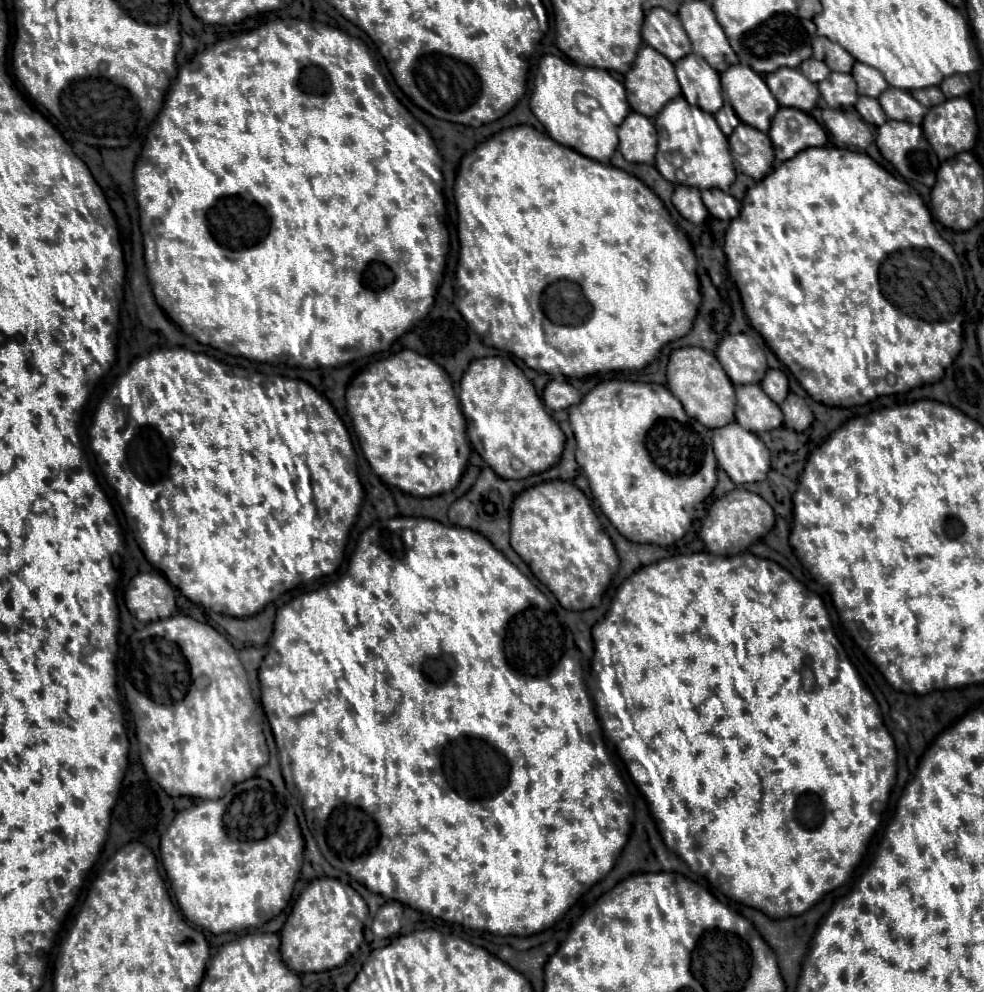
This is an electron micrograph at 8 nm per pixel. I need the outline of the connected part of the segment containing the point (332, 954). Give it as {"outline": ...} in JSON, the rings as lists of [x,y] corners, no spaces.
{"outline":[[[335,878],[313,880],[295,900],[281,930],[281,956],[285,964],[297,974],[323,972],[345,964],[364,941],[363,920],[367,915],[366,902],[350,885]]]}

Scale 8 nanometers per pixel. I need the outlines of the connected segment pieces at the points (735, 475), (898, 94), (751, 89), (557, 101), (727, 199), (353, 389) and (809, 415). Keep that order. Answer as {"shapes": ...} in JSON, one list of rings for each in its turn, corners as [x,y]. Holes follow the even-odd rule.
{"shapes":[[[[737,422],[713,430],[713,450],[729,478],[735,484],[761,482],[771,470],[771,452],[753,432],[747,432]]],[[[887,88],[879,96],[879,104],[889,120],[909,120],[909,124],[921,124],[927,108],[919,104],[911,92],[899,88]]],[[[737,64],[721,74],[721,84],[739,120],[761,132],[769,132],[771,118],[779,110],[779,104],[769,92],[765,78],[749,66]]],[[[551,54],[543,56],[539,62],[539,70],[535,76],[535,88],[529,98],[529,106],[535,118],[545,126],[547,134],[555,142],[567,148],[573,148],[575,152],[581,152],[583,156],[589,156],[591,160],[597,160],[603,164],[609,164],[619,144],[617,128],[623,124],[625,116],[631,112],[627,104],[625,86],[617,82],[607,70],[579,66],[579,64],[567,62]],[[577,92],[591,94],[600,106],[589,115],[579,114],[573,104],[573,98]]],[[[711,188],[711,190],[703,190],[701,196],[703,196],[703,204],[707,206],[711,216],[715,216],[719,220],[733,220],[739,216],[741,202],[735,200],[731,194]]],[[[401,350],[391,358],[373,362],[362,371],[351,380],[345,398],[355,434],[373,474],[377,474],[385,484],[417,498],[451,492],[467,466],[471,446],[465,432],[465,416],[447,372],[427,356],[413,350]]],[[[789,394],[785,398],[785,402],[781,404],[781,412],[785,416],[783,426],[795,432],[805,432],[813,422],[813,412],[809,410],[807,402],[797,394]]]]}

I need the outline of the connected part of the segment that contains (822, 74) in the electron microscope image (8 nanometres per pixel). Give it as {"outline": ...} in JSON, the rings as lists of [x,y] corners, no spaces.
{"outline":[[[809,58],[809,60],[805,60],[801,66],[799,66],[799,70],[811,80],[811,82],[821,82],[821,80],[825,80],[829,74],[831,74],[831,70],[827,68],[827,64],[825,62],[819,62],[819,60],[815,60],[815,58]]]}

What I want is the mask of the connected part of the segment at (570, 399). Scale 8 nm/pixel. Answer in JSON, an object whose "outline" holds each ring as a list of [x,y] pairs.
{"outline":[[[551,380],[543,390],[543,402],[549,410],[565,410],[581,402],[581,394],[567,380]]]}

